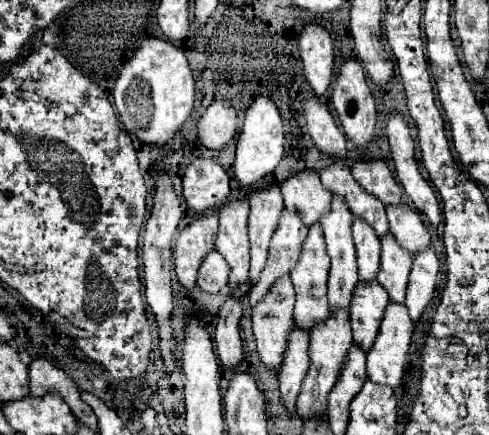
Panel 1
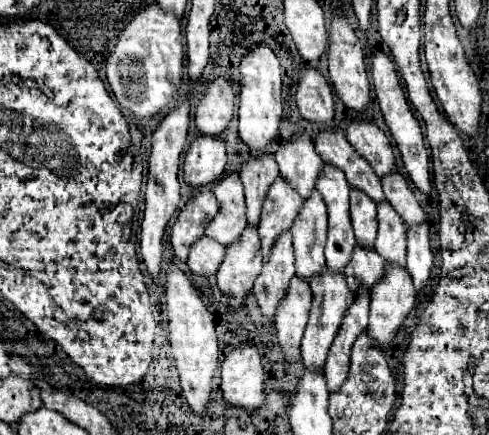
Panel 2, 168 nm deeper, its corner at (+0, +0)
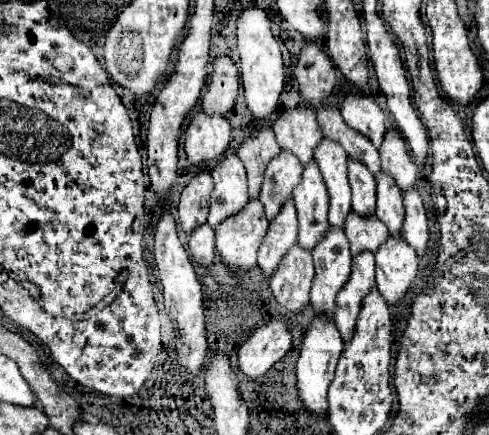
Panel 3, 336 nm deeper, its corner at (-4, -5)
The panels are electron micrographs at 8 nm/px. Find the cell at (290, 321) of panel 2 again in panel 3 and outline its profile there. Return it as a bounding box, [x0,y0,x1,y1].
[270,246,314,314]

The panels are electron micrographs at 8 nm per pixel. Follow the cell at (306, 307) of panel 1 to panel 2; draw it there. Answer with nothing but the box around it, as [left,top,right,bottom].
[292,189,326,281]

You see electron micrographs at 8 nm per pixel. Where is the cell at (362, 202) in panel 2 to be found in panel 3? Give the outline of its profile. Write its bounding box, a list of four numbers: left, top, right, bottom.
[348,160,376,216]

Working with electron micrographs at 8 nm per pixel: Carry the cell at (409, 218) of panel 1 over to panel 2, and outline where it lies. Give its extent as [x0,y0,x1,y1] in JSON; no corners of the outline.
[382,169,426,225]

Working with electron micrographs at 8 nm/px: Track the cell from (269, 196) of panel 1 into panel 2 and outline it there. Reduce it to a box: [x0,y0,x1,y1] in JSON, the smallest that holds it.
[240,153,278,225]

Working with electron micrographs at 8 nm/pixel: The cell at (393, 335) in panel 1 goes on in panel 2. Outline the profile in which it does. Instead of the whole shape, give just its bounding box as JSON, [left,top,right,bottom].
[368,263,416,347]

